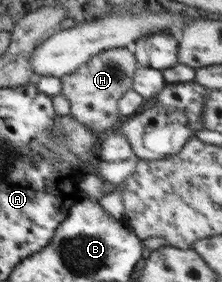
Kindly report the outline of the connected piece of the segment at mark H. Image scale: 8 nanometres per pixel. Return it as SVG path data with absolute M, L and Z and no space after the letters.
M112 47L100 51L76 71L63 75L61 93L70 103L70 117L76 118L91 131L106 133L112 130L112 127L116 127L122 121L117 109L118 101L133 89L134 73L139 66L132 48Z

